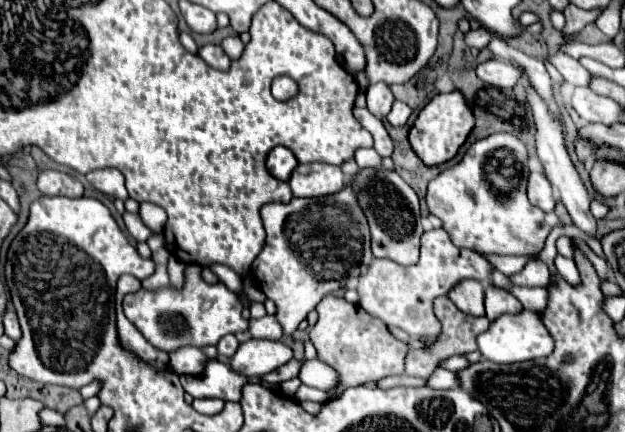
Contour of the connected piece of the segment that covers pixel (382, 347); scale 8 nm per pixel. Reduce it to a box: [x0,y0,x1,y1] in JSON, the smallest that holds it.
[310,296,408,394]

